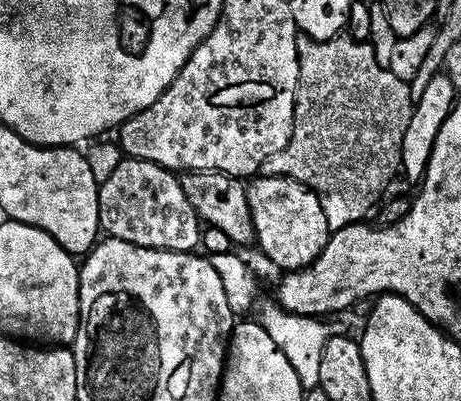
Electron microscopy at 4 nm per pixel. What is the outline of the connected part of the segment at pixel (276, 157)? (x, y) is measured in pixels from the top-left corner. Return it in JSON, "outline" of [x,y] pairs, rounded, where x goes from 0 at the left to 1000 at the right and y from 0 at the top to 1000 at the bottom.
{"outline":[[[662,90],[646,97],[646,157],[651,160],[651,200],[646,202],[646,237],[638,262],[638,327],[633,349],[616,379],[599,379],[573,401],[564,426],[570,444],[640,444],[651,459],[659,459],[694,499],[694,519],[703,519],[703,539],[711,539],[711,559],[718,576],[744,574],[757,564],[774,564],[792,556],[794,544],[839,491],[837,471],[855,454],[855,441],[866,441],[872,419],[872,372],[876,369],[876,329],[885,329],[885,309],[894,309],[894,279],[898,254],[889,207],[868,200],[839,167],[816,150],[816,130],[800,105],[777,105],[757,90],[735,90],[716,105],[679,105]]]}

